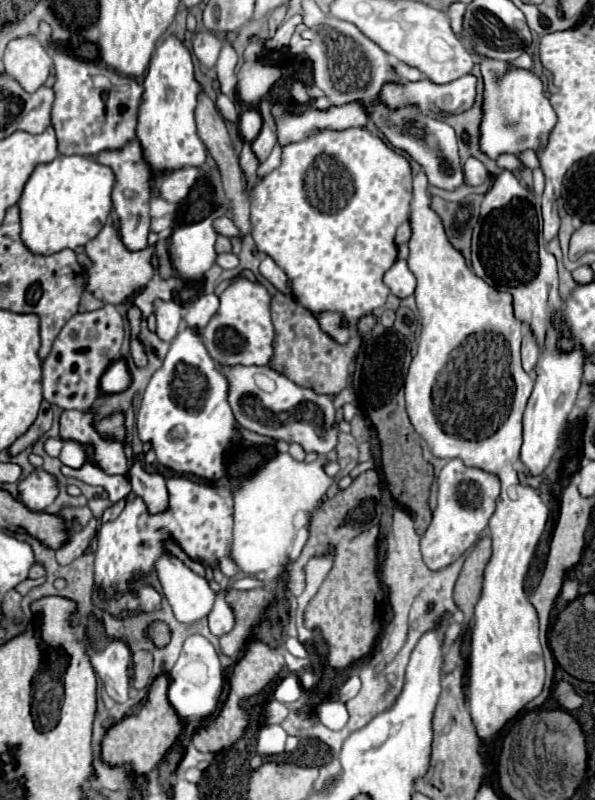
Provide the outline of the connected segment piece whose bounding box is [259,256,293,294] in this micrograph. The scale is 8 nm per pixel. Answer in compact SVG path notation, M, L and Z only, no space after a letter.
M265 256L263 260L261 260L261 266L259 266L259 272L261 272L261 276L265 276L279 292L283 292L283 294L293 294L293 290L291 290L291 286L287 284L287 276L285 276L285 272L269 258L269 256Z

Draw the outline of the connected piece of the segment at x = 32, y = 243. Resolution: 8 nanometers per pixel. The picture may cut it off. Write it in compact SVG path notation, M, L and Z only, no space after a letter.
M57 156L49 164L41 164L29 176L19 208L21 208L21 240L33 254L55 254L65 248L75 250L93 240L105 226L111 212L111 190L115 174L109 166L85 156Z

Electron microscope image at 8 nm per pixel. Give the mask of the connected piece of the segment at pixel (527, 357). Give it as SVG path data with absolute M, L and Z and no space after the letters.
M523 326L523 342L521 342L521 364L525 372L531 372L539 360L539 346L535 342L535 338L531 336L531 330L527 326Z

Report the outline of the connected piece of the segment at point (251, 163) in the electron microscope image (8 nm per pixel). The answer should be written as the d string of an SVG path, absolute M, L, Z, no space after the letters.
M245 142L245 144L243 144L243 152L241 152L241 156L239 156L239 164L241 164L241 170L245 172L245 176L247 176L249 184L257 184L257 182L259 182L259 178L255 176L255 170L257 170L259 162L257 162L255 154L251 152L249 142Z

